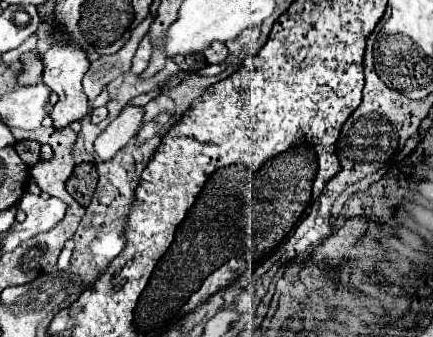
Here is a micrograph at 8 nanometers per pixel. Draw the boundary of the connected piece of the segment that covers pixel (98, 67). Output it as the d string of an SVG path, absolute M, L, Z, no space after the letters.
M148 16L130 36L130 40L124 44L122 50L118 50L112 56L102 56L100 60L90 64L90 70L84 74L82 86L84 86L84 94L86 98L94 98L100 94L100 90L104 86L108 86L114 78L126 74L130 70L132 64L132 56L140 44L140 40L144 38L144 34L148 32L150 24L154 22L154 16Z

